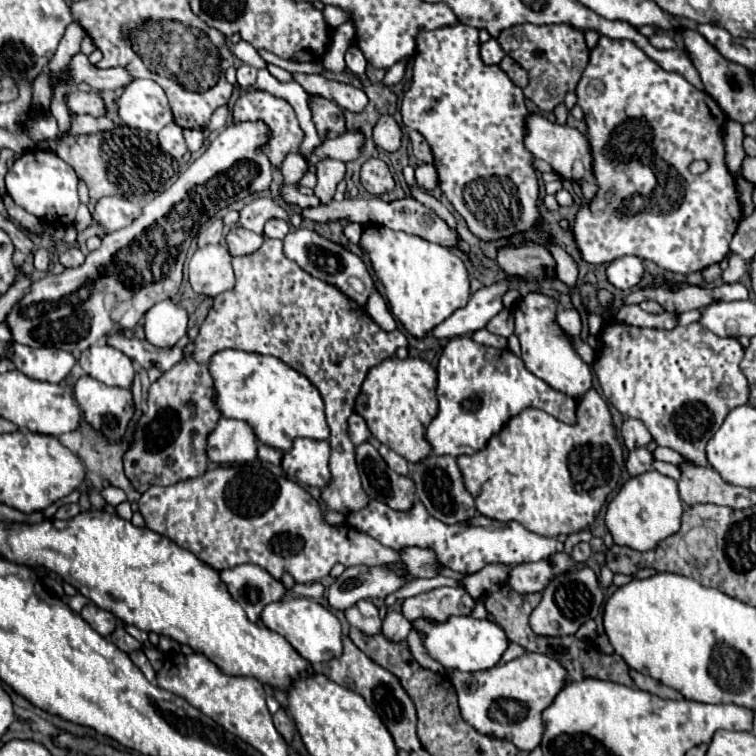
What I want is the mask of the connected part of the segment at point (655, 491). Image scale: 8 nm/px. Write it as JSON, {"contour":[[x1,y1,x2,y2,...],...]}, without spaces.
{"contour":[[656,469,642,475,630,477,618,491,618,495,608,503,606,527,614,537,614,543,632,547,636,551,650,551,662,539,674,535,680,529,682,499,678,495,678,483]]}

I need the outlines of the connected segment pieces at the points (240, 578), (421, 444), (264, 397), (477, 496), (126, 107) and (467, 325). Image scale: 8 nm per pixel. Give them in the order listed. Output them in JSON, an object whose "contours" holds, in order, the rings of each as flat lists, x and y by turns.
{"contours":[[[250,563,224,569,220,571,220,577,228,593,242,605,248,619,258,625,260,625,260,611,268,603,280,601,286,593,280,581,272,579,262,567]],[[390,357,372,367,362,383,362,391,356,397,354,411,364,417,372,437,390,447,410,463,418,463,428,457,432,447,424,441,428,423,438,411,436,401,436,371,430,363,418,357]],[[222,349,210,357,208,371,214,377,214,399,220,415,246,421,260,443,288,451,296,437,328,439,330,429,318,389,278,357]],[[592,387,578,401,574,425,562,423,542,409,524,409,522,413,510,417,500,433,490,437,486,449,480,449,474,455,458,457,458,467,466,489,474,497,476,509,482,515,496,521,518,521,528,531,544,537,562,537,588,529,608,493,618,487,624,471,624,449,616,437,606,401]],[[134,79,118,103,122,123,130,127,158,133,172,121,172,111,162,87,150,79]],[[494,283,490,287,478,289,466,307,456,309,442,325,436,325,432,329,432,335,436,339,452,339,452,337,462,337,464,333,474,333,478,329,484,329,486,323,498,315,504,305,502,305,502,295,506,293,506,283]]]}

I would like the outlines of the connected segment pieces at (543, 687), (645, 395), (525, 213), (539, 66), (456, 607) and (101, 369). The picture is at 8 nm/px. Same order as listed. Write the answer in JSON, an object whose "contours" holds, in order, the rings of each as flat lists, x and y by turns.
{"contours":[[[528,651,510,663,496,665,486,671,452,673,452,685,456,689,464,721,472,725,478,733,506,739,514,743,516,749,522,751,532,751,534,747,540,745,544,733,540,715,554,701,564,683,566,683,566,669,558,661]],[[618,321,604,323,600,333,602,347,596,353,594,373,602,387,602,395,626,417,640,419,658,445,678,451,684,459,698,465,708,465,704,447,708,439,722,425,724,417,738,405,748,403,748,381,740,373,740,361,744,349,736,339,720,339,718,335,704,329,700,323,688,327,676,325,672,331,666,329,640,329]],[[456,23,434,31,420,31,414,55,412,85,402,99,402,121,416,129,430,143,438,185,454,209,464,217,474,237,482,241,508,239,540,223,538,211,538,177,532,167,534,155,524,147,526,137,526,101,522,89,510,81,500,65,486,65,480,57,478,29]],[[516,25,504,29,498,37,506,55,518,61,530,75,530,83,524,89,526,99,536,103,542,111,554,111,556,105,564,101,568,91,576,89,576,83,588,65,590,49,586,47,584,33,572,25]],[[438,587,416,597,402,601,402,615,408,621,428,617,434,621,444,621,450,615,470,615,476,599,462,587]],[[92,345,90,349,82,351,78,363,86,375,110,387,130,389,136,373,132,361,110,345]]]}

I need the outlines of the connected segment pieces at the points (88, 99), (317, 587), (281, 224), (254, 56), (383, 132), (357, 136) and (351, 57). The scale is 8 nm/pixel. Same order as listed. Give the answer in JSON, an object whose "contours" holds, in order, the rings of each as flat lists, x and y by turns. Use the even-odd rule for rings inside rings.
{"contours":[[[72,89,68,93,68,107,76,113,76,115,92,115,92,117,102,117,106,115,106,107,104,107,104,99,96,90,82,93,78,89]],[[296,582,292,590,296,594,304,597,320,598,324,594,324,586,319,582,307,585]],[[270,219,270,221,264,225,264,231,266,231,268,237,284,239,286,233,290,231,290,225,288,225,288,221,282,221,282,219]],[[246,41,236,43,236,45,232,47,232,53,234,53,240,61,244,61,244,63,248,63,248,65,256,67,256,69,266,67,266,61,260,57,260,53,258,53,250,43,246,43]],[[382,115,380,121,374,127,374,141,376,141,376,145,386,149,386,151,390,151,390,147,398,147,398,145,390,143,392,139,398,139,398,137,402,137,402,129,396,123,396,119,392,115],[394,131,398,131,400,135,394,135]],[[346,131,342,137,338,137,338,141,330,141,330,143,322,143,310,157,308,157,308,171,316,173,316,165,318,161,330,157,330,159,338,159,338,161,354,161,360,157,362,147,364,147,364,133,362,131]],[[352,45,346,51,346,67,354,75,362,75,366,71,366,57,364,57,364,53,356,45]]]}

